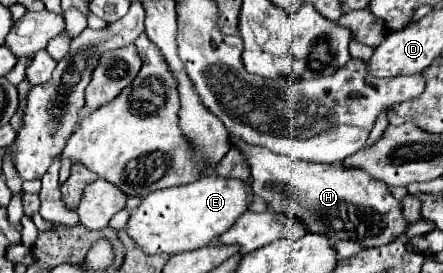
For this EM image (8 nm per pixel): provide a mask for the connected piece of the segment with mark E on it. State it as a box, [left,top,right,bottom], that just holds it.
[127,174,251,254]

